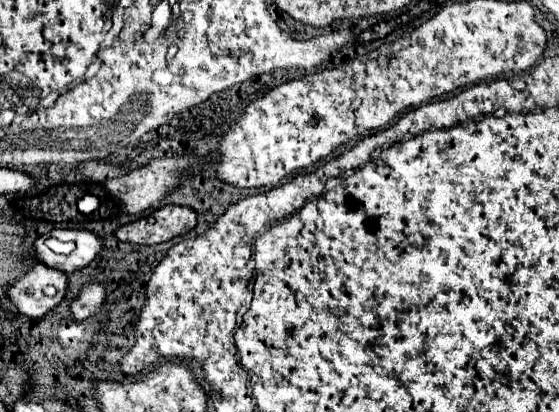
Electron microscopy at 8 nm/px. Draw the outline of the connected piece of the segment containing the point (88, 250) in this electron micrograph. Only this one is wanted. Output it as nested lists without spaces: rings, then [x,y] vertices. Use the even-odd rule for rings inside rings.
[[[54,229],[54,231],[50,231],[50,235],[42,235],[40,239],[36,239],[34,247],[36,247],[38,261],[46,263],[48,267],[56,267],[56,269],[64,269],[66,273],[74,273],[94,261],[94,257],[102,251],[102,243],[104,243],[102,235],[98,235],[94,231]],[[46,237],[56,237],[60,241],[72,241],[74,243],[72,253],[54,253],[46,245]]]

